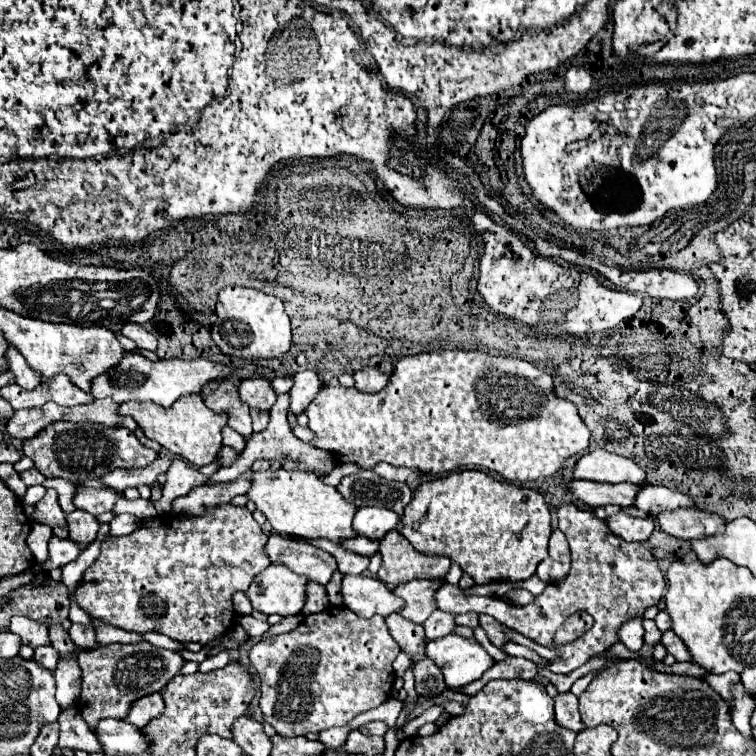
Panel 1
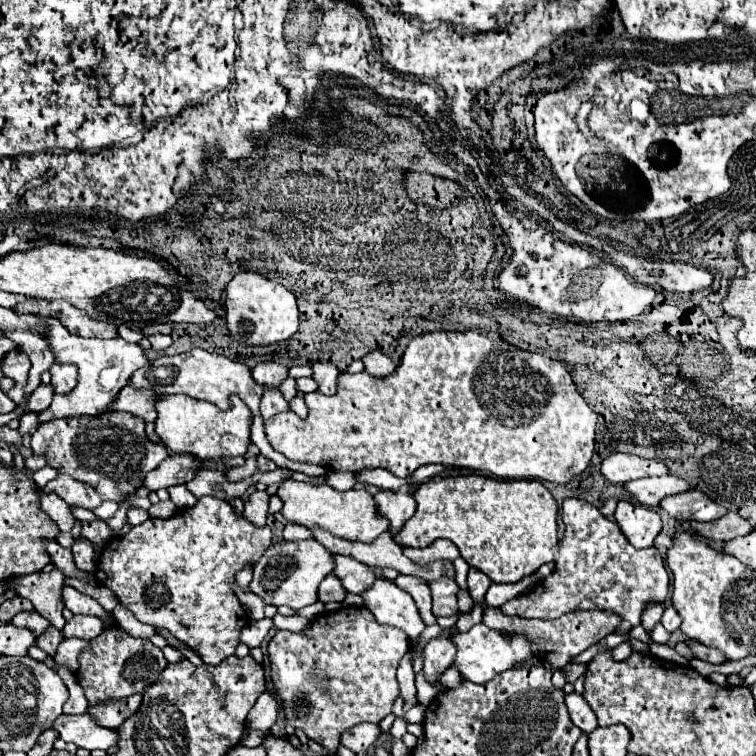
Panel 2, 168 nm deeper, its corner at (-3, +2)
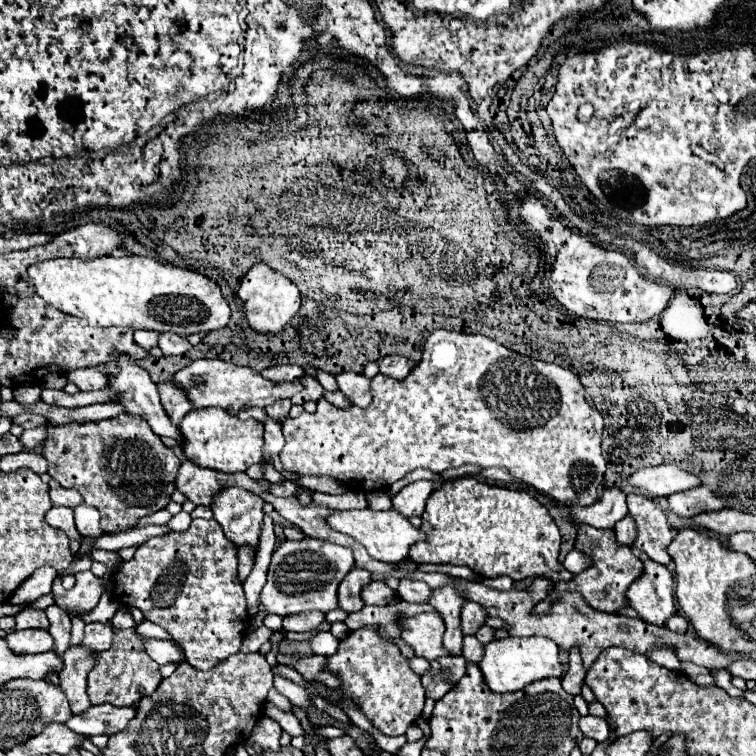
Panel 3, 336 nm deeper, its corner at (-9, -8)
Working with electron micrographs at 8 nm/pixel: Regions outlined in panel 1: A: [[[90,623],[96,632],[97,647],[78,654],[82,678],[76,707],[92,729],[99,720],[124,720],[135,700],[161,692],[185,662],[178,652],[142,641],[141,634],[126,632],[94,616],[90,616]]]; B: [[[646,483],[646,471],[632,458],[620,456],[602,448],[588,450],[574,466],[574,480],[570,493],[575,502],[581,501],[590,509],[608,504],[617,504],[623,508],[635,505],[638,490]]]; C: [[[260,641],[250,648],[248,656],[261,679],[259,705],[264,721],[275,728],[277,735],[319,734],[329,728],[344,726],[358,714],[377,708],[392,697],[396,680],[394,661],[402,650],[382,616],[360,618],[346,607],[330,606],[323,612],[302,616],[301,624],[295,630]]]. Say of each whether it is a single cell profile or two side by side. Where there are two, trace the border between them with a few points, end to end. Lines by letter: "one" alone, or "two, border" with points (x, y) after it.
A: two, border (141, 641), (135, 643), (111, 642), (97, 647)
B: two, border (574, 479), (589, 479), (612, 483), (619, 481), (641, 483)
C: one

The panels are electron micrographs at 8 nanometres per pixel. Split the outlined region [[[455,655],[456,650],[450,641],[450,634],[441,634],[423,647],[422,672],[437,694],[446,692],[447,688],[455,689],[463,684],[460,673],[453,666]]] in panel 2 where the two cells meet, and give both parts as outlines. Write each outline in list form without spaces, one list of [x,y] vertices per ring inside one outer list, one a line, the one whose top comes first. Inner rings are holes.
[[[441,634],[423,647],[422,672],[437,694],[446,692],[448,688],[441,683],[441,678],[445,670],[453,666],[455,655],[456,650],[453,642],[450,641],[450,634]]]
[[[450,666],[450,668],[442,674],[441,683],[444,683],[449,689],[455,689],[462,686],[463,679],[460,673],[458,673],[457,668]]]

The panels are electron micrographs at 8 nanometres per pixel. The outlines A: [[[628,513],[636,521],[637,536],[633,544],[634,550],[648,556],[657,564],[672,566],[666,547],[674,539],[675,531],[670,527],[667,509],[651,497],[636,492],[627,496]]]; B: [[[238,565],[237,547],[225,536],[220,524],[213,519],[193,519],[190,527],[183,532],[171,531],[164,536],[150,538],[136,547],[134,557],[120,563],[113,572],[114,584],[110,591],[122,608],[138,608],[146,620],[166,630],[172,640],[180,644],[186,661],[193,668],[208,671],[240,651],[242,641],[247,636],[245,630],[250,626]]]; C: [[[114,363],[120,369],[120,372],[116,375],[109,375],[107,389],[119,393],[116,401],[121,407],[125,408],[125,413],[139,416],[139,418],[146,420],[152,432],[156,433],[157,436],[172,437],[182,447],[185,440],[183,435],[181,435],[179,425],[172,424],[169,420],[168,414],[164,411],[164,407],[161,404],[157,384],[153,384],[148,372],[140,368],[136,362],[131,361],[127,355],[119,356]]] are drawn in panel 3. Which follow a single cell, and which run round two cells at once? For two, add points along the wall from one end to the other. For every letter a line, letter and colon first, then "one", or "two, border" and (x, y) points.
A: one
B: one
C: one

